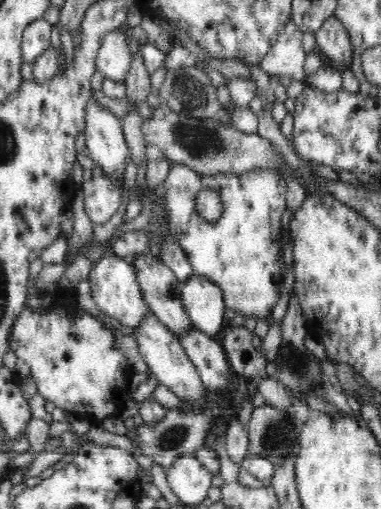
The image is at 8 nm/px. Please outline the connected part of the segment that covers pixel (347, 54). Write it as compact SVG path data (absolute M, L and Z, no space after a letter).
M330 16L324 26L318 30L316 36L316 49L328 56L332 61L350 66L354 47L347 34L346 28L336 16Z

